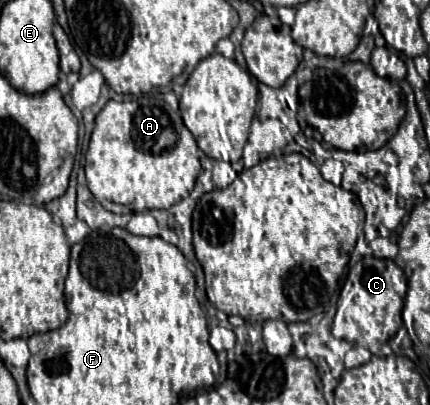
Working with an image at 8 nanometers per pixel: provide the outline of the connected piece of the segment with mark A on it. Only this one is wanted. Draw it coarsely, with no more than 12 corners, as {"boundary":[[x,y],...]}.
{"boundary":[[108,101],[88,189],[115,214],[168,209],[202,169],[166,101]]}

